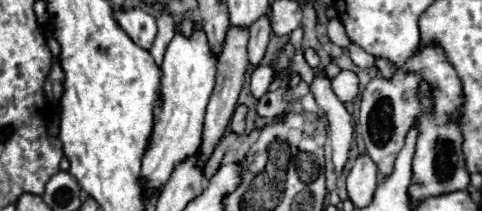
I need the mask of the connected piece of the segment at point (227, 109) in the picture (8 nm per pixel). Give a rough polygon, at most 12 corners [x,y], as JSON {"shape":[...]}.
{"shape":[[230,25],[218,57],[202,147],[226,133],[248,67],[248,27]]}

